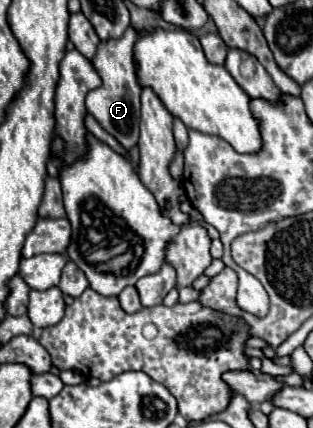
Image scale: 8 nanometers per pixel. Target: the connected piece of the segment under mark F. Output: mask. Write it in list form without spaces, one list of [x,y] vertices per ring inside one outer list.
[[[130,25],[120,39],[100,41],[96,57],[92,59],[94,69],[102,79],[102,87],[94,89],[86,95],[88,113],[110,133],[114,135],[124,149],[130,149],[138,143],[138,127],[140,127],[140,83],[136,77],[136,69],[132,63],[134,41],[138,41],[138,31]]]

